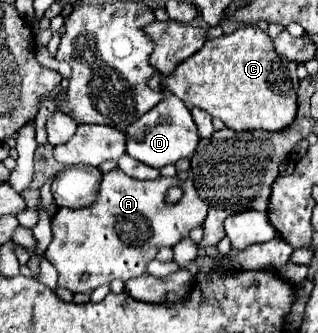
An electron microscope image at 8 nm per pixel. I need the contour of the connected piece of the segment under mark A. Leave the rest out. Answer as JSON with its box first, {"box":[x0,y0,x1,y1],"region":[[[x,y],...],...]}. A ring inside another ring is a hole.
{"box":[46,170,208,294],"region":[[[110,170],[104,174],[98,190],[96,202],[92,202],[86,208],[58,208],[52,216],[52,232],[54,238],[46,250],[46,260],[56,268],[58,272],[58,286],[70,290],[72,294],[84,292],[92,294],[98,286],[110,284],[112,280],[120,278],[122,282],[130,278],[138,278],[146,272],[146,264],[154,260],[158,250],[162,248],[174,248],[182,238],[190,236],[190,230],[204,224],[208,216],[208,206],[204,200],[200,200],[192,178],[178,180],[178,178],[156,178],[156,180],[136,180],[122,170]],[[170,186],[180,186],[184,190],[184,196],[178,204],[168,206],[164,204],[164,194]],[[82,274],[88,274],[90,278],[86,282],[80,280]]]}

